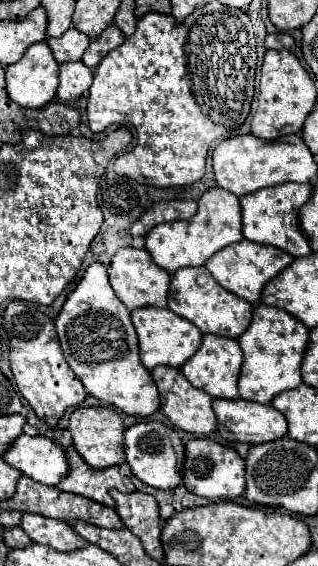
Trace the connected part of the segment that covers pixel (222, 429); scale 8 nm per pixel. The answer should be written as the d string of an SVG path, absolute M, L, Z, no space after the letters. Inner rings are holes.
M214 400L218 432L228 442L264 444L280 440L286 434L286 418L270 404L238 400Z

